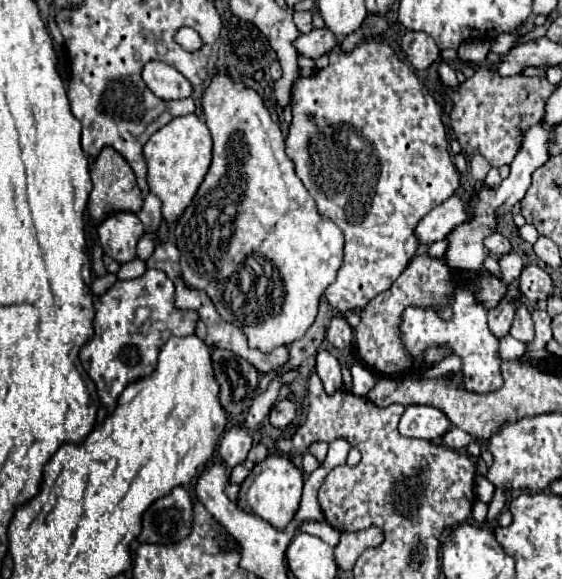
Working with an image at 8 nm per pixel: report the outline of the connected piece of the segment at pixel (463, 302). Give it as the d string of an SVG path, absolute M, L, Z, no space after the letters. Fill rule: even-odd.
M458 290L456 292L456 298L454 298L454 318L450 322L444 322L440 320L432 310L424 310L424 308L408 308L404 312L404 322L400 326L402 330L402 342L406 346L406 350L410 354L422 354L428 346L448 346L452 348L454 354L458 354L464 362L460 374L464 374L464 388L472 390L472 392L490 392L490 390L496 390L500 388L502 384L502 376L500 376L500 358L496 356L498 352L498 340L490 334L488 330L488 324L486 324L486 314L488 310L484 306L478 306L474 302L474 296L470 296L470 292L466 290Z

